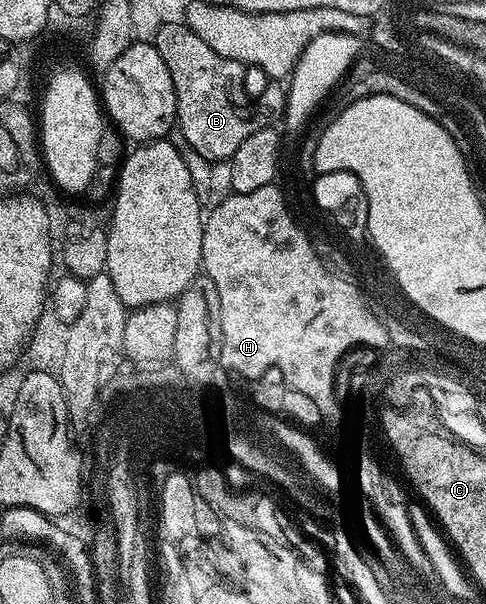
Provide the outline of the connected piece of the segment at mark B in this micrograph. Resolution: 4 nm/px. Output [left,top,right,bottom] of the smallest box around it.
[154,22,286,162]

